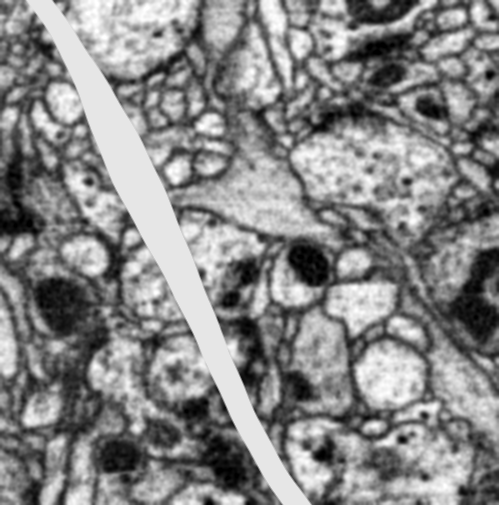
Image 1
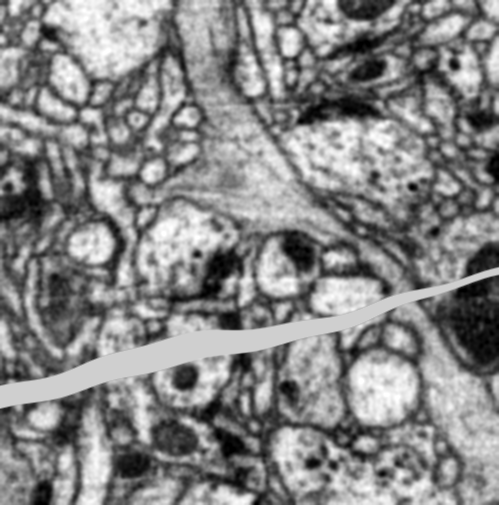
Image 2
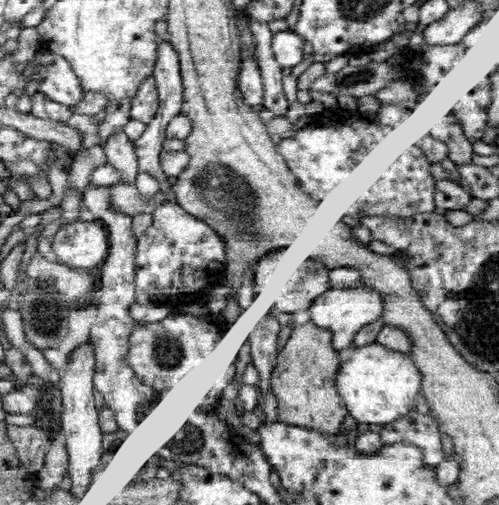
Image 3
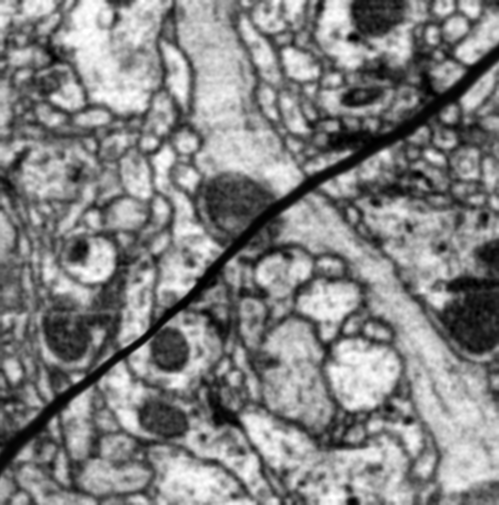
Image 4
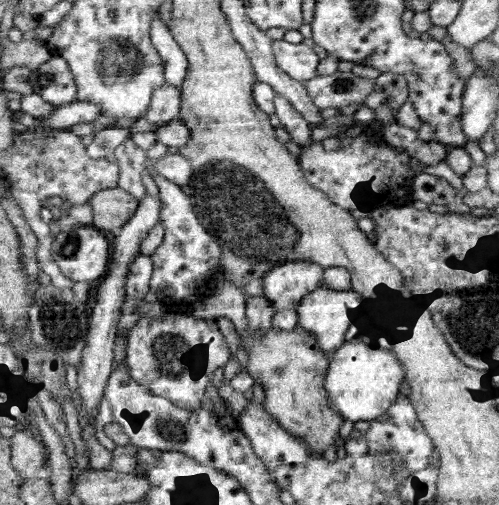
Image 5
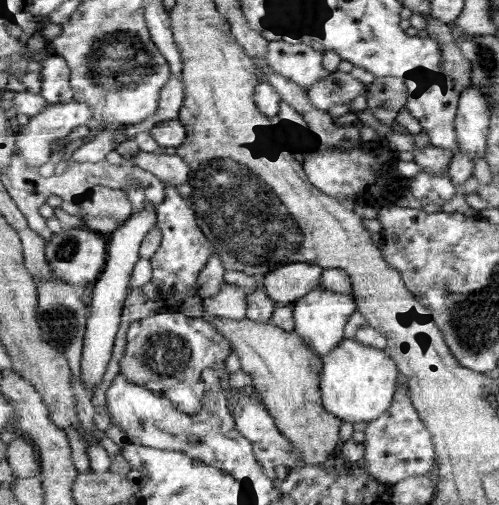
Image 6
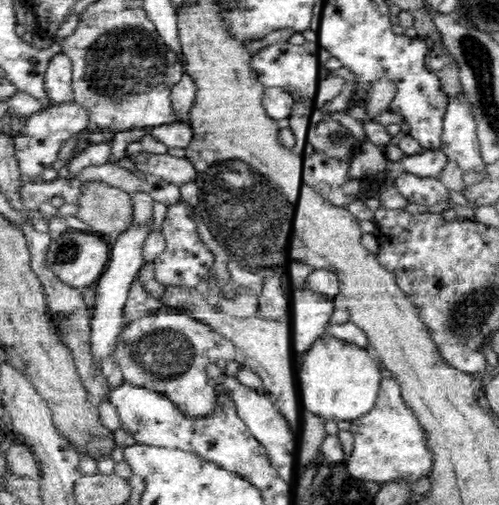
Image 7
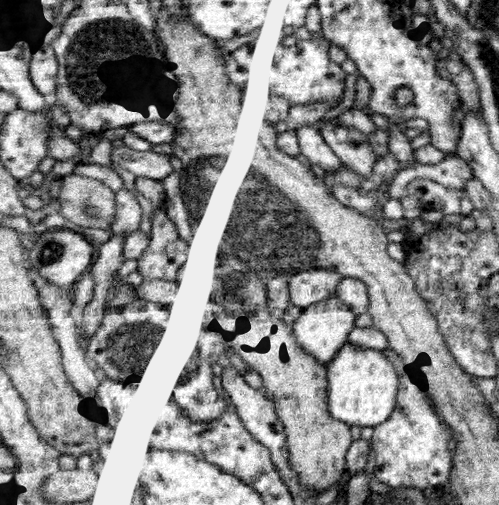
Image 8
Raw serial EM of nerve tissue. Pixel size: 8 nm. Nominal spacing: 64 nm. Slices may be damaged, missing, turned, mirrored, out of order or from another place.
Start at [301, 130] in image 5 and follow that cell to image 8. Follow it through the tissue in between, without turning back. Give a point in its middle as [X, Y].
[312, 144]

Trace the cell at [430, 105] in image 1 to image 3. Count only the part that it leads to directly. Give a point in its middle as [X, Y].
[395, 116]

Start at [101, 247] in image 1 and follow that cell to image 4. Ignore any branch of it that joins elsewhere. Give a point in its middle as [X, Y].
[91, 260]

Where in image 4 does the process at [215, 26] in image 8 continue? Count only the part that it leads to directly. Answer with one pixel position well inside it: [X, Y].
[283, 7]

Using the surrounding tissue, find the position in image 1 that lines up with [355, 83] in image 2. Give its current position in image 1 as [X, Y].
[368, 90]

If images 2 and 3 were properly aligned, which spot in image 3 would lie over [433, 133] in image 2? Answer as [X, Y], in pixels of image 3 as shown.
[445, 151]

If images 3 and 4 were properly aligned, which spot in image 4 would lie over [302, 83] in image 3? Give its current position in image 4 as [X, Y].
[316, 98]

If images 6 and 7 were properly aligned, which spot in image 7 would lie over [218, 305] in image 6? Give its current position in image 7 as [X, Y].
[226, 306]

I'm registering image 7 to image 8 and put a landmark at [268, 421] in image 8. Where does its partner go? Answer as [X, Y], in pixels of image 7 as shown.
[267, 418]

